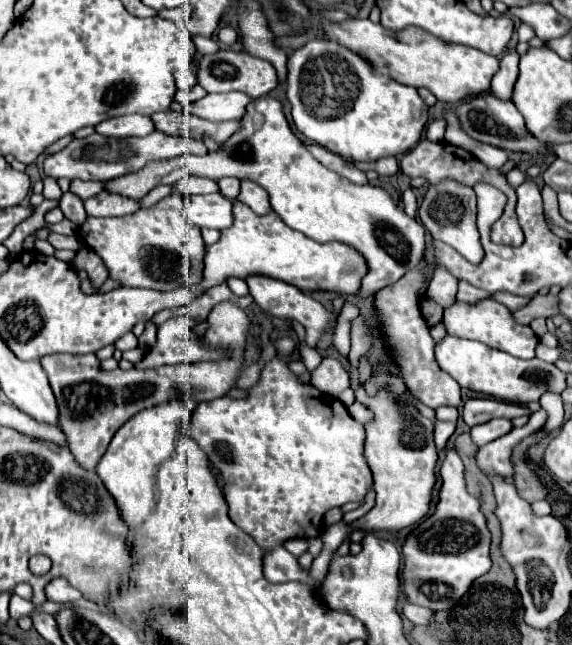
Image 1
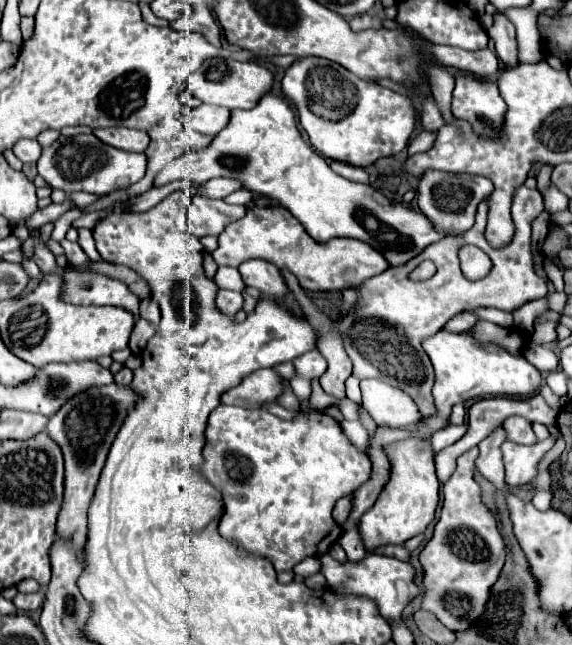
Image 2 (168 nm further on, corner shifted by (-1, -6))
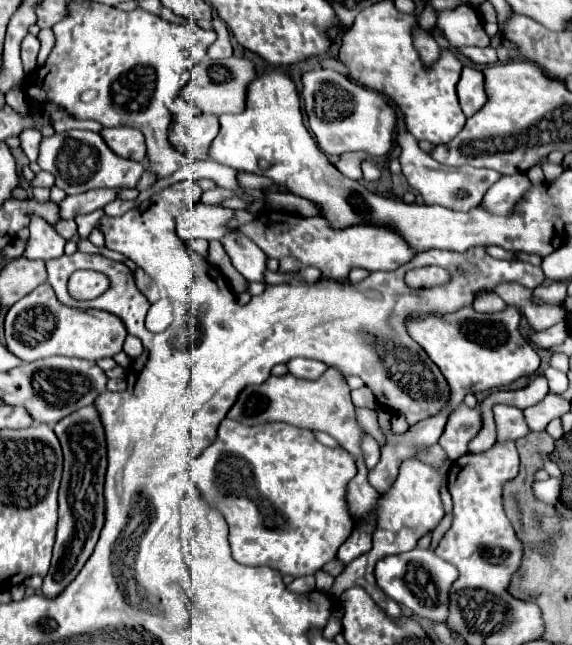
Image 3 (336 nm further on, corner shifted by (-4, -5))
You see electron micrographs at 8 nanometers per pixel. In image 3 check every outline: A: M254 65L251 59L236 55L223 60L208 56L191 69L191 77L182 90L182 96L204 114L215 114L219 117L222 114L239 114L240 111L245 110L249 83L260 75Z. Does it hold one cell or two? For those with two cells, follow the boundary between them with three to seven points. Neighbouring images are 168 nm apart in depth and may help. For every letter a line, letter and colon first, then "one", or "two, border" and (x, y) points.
A: one

